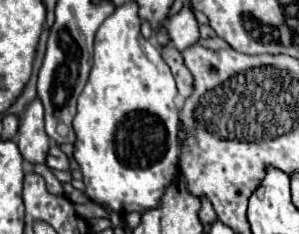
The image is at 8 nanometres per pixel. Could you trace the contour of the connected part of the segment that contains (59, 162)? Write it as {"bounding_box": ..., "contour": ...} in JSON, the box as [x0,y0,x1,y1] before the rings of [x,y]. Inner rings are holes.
{"bounding_box":[47,143,69,171],"contour":[[[53,143],[53,145],[51,145],[51,149],[49,149],[47,165],[49,165],[51,169],[63,169],[63,171],[67,171],[67,169],[69,169],[69,159],[67,159],[67,155],[59,149],[59,145],[57,145],[57,143]]]}

